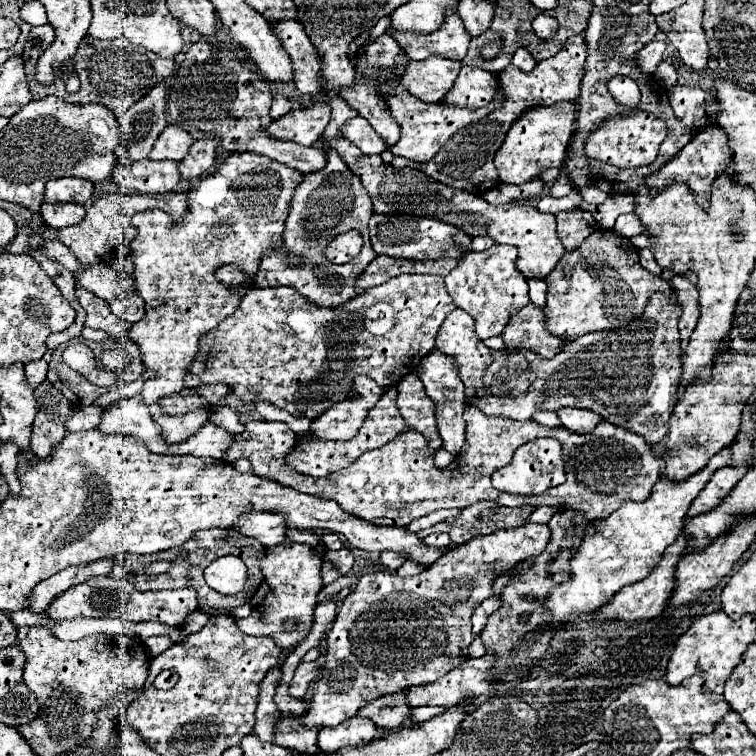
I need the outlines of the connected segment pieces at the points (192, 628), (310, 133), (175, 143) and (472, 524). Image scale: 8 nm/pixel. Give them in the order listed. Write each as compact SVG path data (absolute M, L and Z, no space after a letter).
M194 610L192 614L188 614L186 616L186 620L184 620L184 624L182 624L182 628L184 628L184 632L188 632L188 634L194 634L194 632L198 632L198 630L202 630L204 626L206 626L206 622L208 622L208 614L206 612L202 612L202 610Z
M314 102L308 108L292 110L286 116L274 120L268 126L268 134L274 140L290 140L302 146L312 146L312 142L322 136L328 120L330 106L324 102Z
M166 126L150 152L150 160L182 160L192 142L192 136L180 126Z
M476 502L460 510L454 518L418 531L417 536L423 539L435 532L446 532L452 544L464 544L466 540L476 536L522 526L534 510L536 506L530 506L530 504L524 504L520 508L506 508L496 502Z

